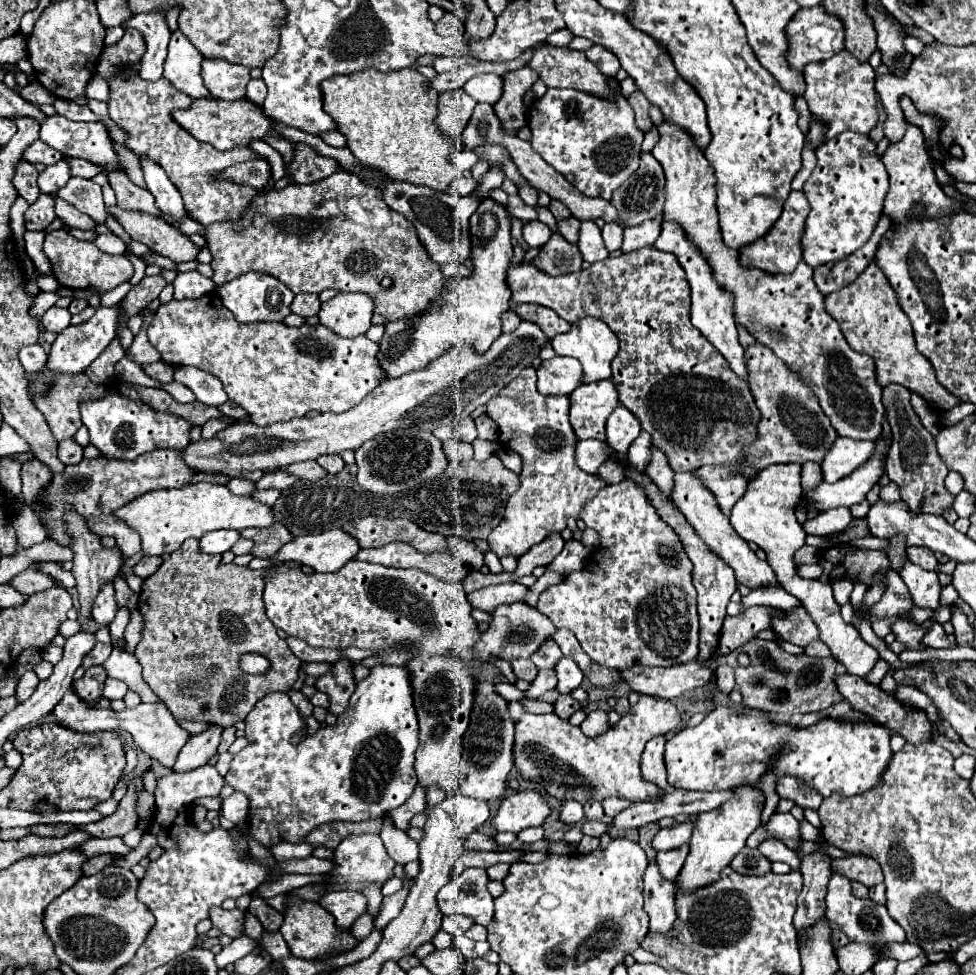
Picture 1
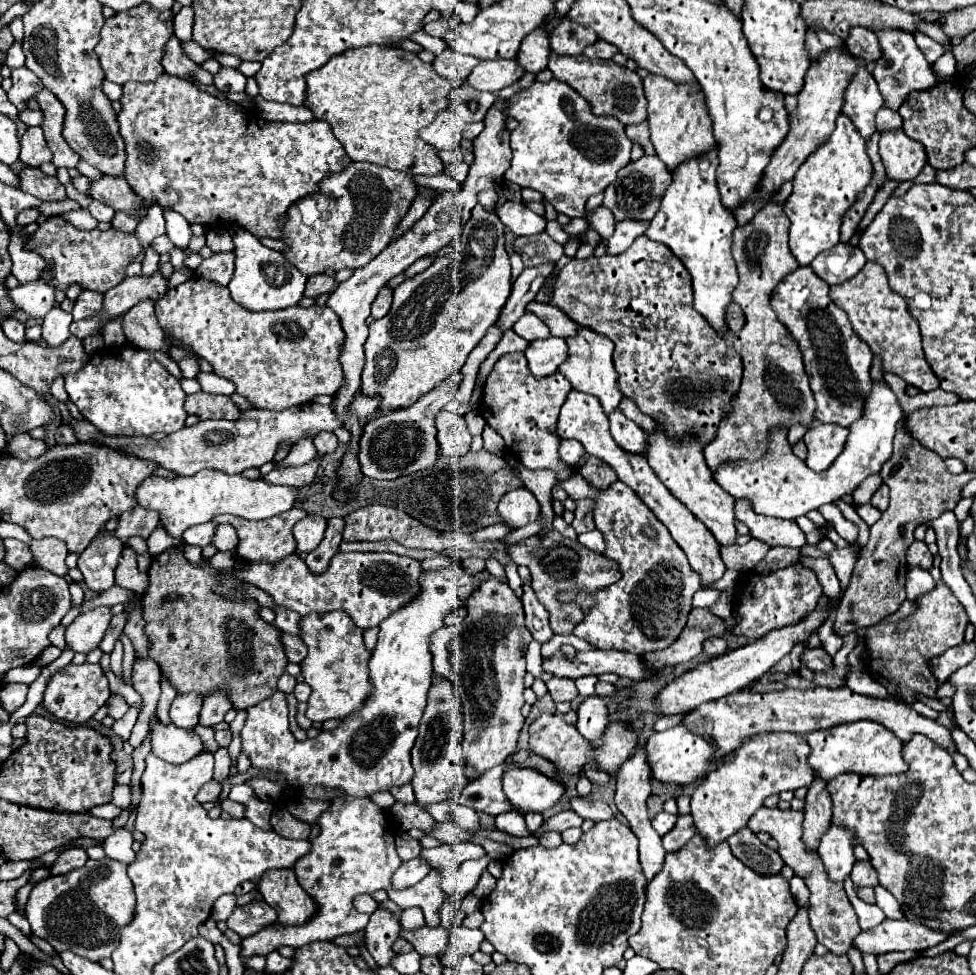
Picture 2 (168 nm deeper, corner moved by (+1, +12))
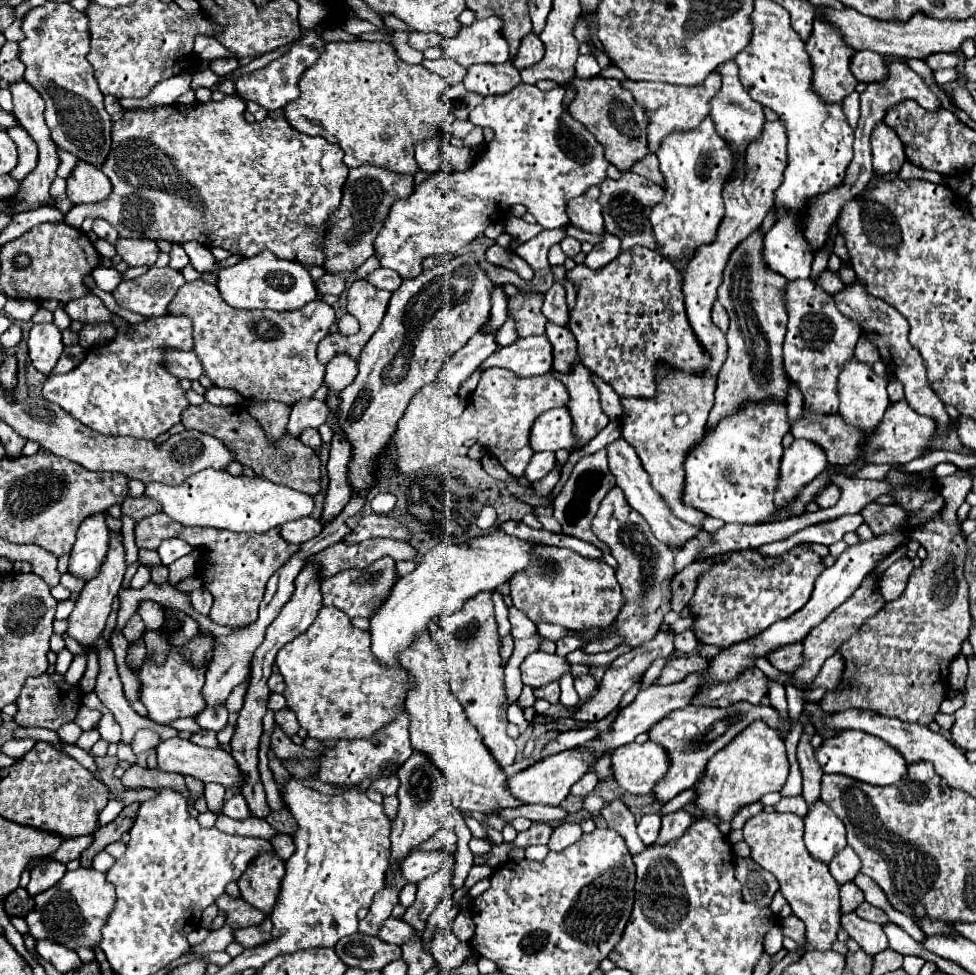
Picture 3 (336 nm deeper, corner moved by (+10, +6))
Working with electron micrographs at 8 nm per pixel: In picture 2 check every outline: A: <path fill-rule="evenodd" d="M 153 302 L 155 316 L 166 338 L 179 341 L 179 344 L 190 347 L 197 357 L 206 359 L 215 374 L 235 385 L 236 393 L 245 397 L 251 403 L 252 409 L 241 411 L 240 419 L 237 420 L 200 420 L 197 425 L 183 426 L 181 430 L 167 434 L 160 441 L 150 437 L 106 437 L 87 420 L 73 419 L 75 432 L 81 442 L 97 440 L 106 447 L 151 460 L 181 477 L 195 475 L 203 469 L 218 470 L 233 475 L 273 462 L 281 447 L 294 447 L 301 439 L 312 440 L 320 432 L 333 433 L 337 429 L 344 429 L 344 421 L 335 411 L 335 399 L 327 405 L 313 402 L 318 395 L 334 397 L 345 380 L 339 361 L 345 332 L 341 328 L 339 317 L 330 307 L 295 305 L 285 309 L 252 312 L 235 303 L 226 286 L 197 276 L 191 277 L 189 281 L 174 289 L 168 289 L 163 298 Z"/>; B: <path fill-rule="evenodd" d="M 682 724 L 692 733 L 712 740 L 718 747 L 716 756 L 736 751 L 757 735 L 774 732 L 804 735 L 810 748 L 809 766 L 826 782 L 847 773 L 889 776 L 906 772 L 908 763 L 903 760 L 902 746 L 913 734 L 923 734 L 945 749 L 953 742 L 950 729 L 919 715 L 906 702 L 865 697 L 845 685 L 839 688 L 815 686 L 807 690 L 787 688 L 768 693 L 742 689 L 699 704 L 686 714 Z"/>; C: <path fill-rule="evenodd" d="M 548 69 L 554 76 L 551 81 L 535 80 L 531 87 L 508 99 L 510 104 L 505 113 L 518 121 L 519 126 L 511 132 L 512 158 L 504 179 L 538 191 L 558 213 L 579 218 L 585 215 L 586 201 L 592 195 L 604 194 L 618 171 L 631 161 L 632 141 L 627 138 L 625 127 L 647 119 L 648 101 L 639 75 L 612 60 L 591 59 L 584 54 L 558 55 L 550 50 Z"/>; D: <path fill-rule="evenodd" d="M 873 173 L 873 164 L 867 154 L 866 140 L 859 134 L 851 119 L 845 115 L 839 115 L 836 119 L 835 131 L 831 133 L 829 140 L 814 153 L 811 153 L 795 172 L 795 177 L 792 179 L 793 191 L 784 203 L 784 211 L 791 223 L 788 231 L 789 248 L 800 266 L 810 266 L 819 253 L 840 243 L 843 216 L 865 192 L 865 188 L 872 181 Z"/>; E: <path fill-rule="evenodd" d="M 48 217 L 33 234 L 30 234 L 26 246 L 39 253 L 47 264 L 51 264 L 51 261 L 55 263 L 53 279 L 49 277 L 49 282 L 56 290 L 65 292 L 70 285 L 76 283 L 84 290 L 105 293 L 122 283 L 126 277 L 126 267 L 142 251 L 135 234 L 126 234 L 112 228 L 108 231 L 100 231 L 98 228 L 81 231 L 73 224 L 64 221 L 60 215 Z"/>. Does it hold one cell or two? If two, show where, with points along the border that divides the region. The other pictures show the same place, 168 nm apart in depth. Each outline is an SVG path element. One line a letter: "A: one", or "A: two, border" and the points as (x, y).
A: two, border (312, 402), (303, 402), (280, 411), (252, 408)
B: two, border (803, 734), (821, 727), (827, 728), (834, 724), (868, 719), (880, 722), (903, 742)
C: two, border (553, 78), (570, 84), (596, 114), (612, 114), (625, 126)
D: one
E: one

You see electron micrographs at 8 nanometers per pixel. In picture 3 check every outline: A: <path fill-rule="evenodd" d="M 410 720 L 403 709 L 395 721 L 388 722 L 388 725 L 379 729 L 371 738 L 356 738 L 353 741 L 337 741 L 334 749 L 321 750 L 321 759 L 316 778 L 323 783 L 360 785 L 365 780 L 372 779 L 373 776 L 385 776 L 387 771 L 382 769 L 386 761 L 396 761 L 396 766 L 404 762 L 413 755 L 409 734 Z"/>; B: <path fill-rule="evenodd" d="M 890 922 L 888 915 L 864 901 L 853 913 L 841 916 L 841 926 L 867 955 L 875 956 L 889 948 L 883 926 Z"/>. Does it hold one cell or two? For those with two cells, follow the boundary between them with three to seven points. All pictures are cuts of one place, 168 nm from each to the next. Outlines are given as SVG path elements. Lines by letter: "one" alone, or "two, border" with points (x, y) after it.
A: one
B: two, border (854, 912), (866, 920), (883, 925)

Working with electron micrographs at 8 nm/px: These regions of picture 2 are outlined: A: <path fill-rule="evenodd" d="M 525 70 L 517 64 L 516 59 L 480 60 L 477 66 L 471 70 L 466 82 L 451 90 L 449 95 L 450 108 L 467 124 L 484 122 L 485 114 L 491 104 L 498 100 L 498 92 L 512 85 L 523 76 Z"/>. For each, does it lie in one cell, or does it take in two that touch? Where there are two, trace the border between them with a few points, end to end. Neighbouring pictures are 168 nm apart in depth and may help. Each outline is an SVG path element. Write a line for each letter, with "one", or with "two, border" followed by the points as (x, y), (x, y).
A: two, border (465, 82), (479, 90), (497, 93)

